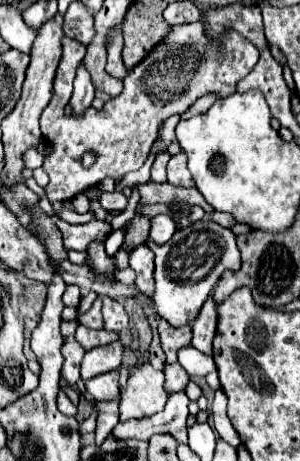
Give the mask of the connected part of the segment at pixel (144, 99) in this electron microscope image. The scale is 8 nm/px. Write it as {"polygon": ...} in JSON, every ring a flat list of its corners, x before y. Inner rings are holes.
{"polygon":[[203,18,193,24,171,26,165,40,161,40,161,44,157,44,141,64,127,72,123,92,117,98,111,98,103,110,87,110,87,116,83,118,65,118,65,106,72,96,77,64,83,62,85,46,73,38,62,38,55,94,41,114,43,138,53,144,53,152,43,162,43,170,49,174,45,196,51,204,75,198,85,188,97,186,103,178,115,178,115,182,119,182,125,174,139,170,157,138,159,124,169,116,189,110,197,98,211,92,217,94,217,98,235,94,237,82,257,64,259,50,245,42,245,38,235,30,225,30,211,38,205,26],[87,150,97,154,97,162,89,170,81,172,81,154]]}

